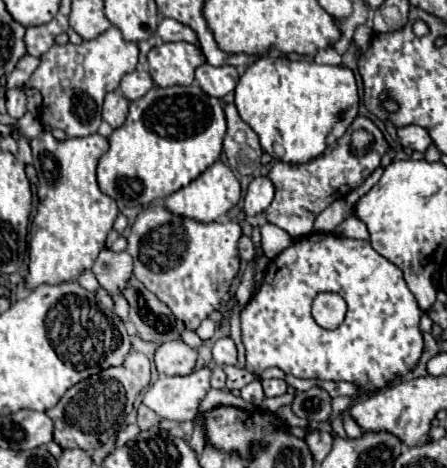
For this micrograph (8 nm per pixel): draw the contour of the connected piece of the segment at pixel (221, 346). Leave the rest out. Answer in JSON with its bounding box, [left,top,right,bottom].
[212,337,238,367]

